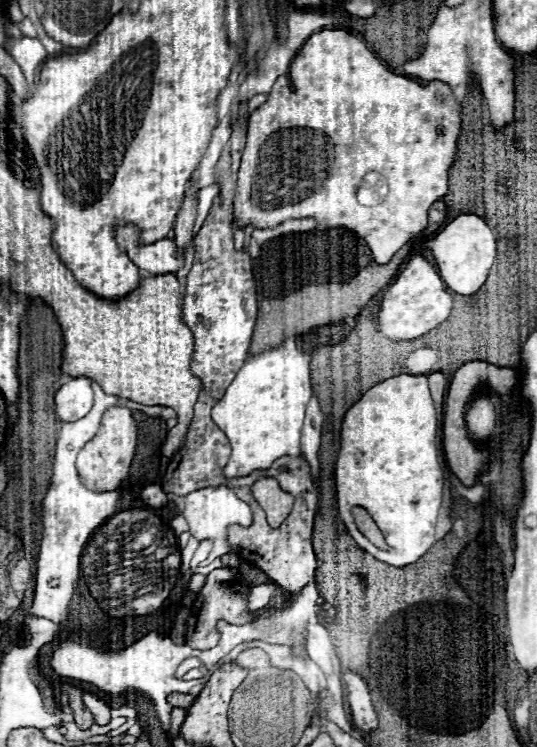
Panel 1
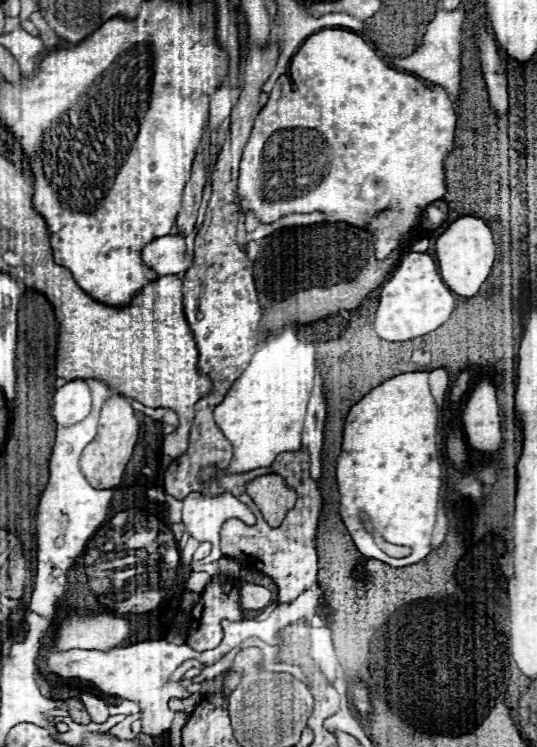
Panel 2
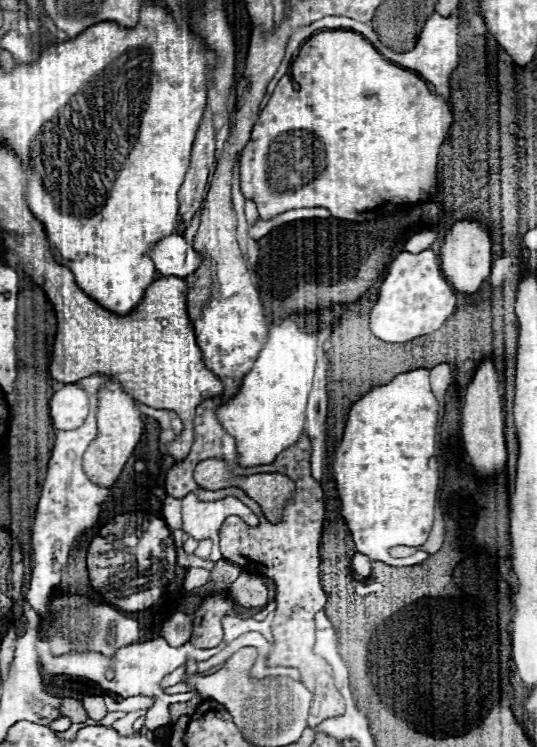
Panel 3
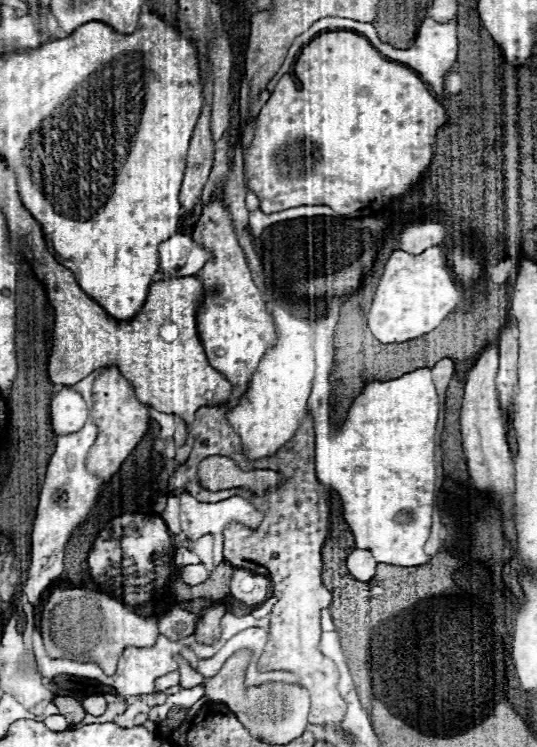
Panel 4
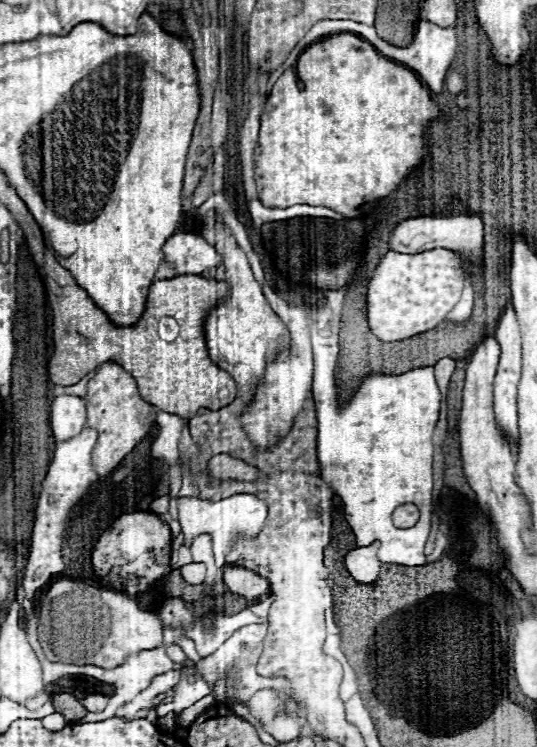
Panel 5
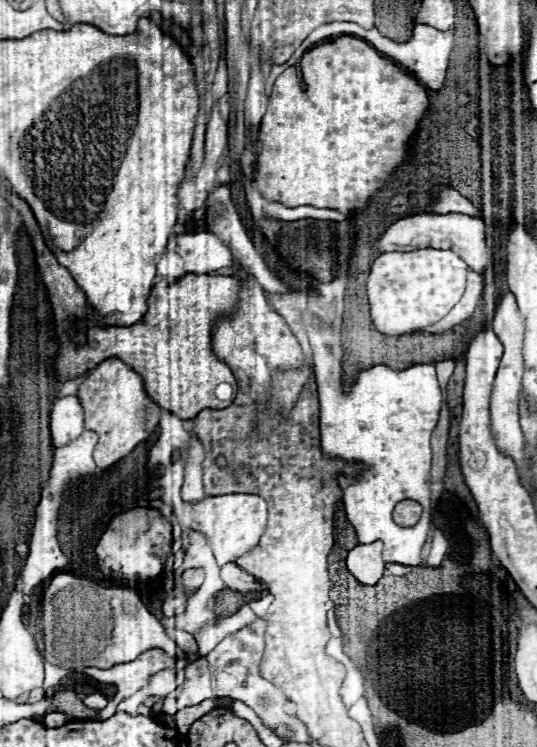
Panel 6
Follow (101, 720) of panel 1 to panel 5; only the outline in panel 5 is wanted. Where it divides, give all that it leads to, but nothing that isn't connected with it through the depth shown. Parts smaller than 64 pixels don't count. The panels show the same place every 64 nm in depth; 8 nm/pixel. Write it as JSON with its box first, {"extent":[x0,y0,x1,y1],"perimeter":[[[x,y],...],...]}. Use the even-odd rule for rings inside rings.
{"extent":[82,694,108,712],"perimeter":[[[90,694],[90,696],[86,696],[82,700],[82,704],[84,704],[84,708],[88,712],[102,712],[106,708],[106,704],[108,704],[108,698],[102,696],[102,694]]]}

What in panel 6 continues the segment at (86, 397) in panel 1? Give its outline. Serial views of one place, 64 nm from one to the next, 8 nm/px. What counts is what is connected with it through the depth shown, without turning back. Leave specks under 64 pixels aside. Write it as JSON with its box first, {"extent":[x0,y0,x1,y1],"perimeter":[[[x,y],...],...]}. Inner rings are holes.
{"extent":[50,396,84,448],"perimeter":[[[64,396],[54,402],[50,412],[50,434],[54,448],[66,446],[84,432],[84,412],[76,396]]]}

